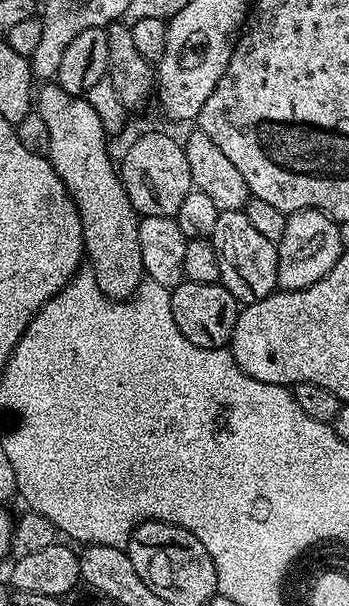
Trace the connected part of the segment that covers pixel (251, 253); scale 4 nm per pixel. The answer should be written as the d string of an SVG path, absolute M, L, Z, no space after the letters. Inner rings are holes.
M221 211L211 240L219 259L219 284L227 287L242 306L259 303L259 299L267 299L278 288L276 244L247 220L244 211Z

